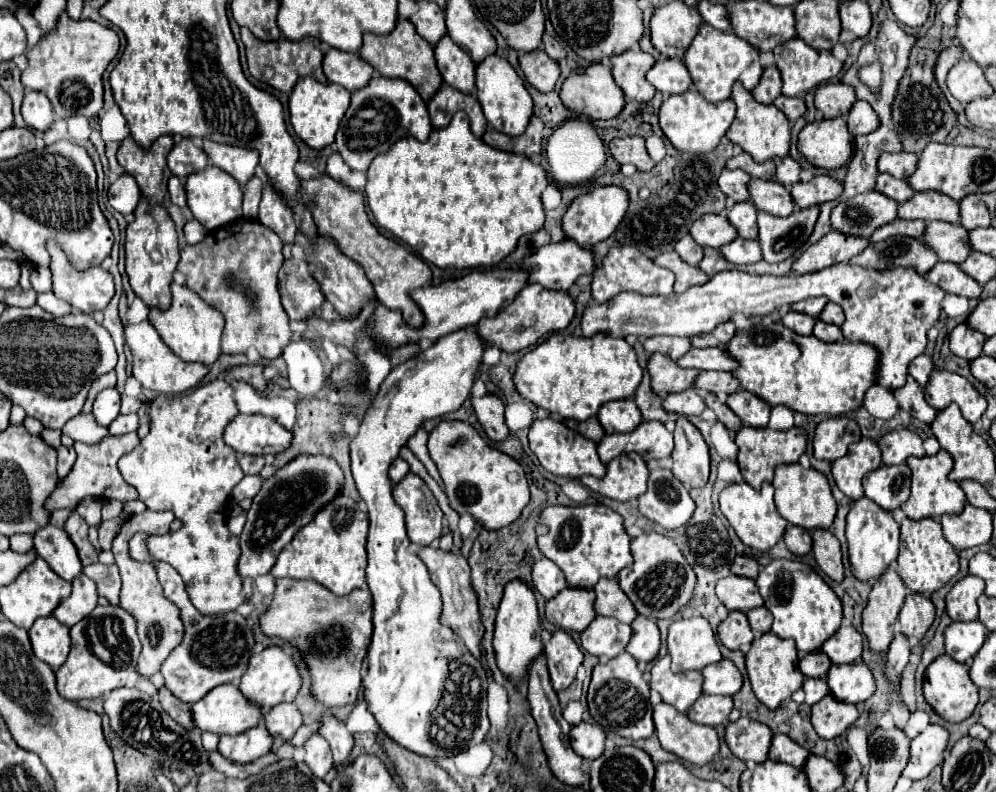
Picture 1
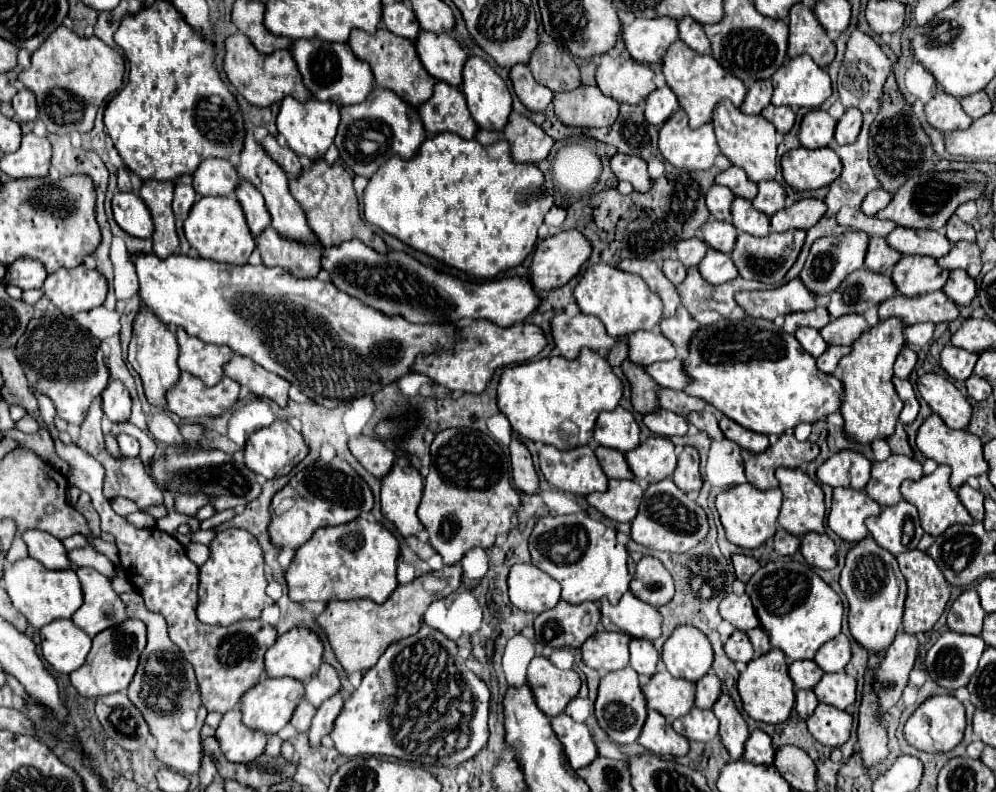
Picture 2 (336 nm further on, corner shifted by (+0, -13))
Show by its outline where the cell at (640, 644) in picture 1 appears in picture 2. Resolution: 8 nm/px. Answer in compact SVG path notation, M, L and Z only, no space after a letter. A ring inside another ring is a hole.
M632 639L630 641L630 667L640 675L654 675L658 665L658 653L652 641Z

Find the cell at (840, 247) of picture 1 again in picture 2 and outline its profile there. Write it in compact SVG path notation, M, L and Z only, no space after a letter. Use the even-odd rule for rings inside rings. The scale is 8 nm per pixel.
M792 279L782 287L768 291L738 291L736 303L750 317L776 319L794 311L810 311L816 307L816 299L800 279Z

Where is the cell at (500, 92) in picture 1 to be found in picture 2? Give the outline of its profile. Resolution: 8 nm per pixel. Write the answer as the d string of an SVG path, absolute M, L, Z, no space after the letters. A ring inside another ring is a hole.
M468 57L462 71L462 93L466 97L470 115L480 129L490 129L490 131L504 129L504 125L508 123L508 115L512 111L512 97L500 75L482 57Z

